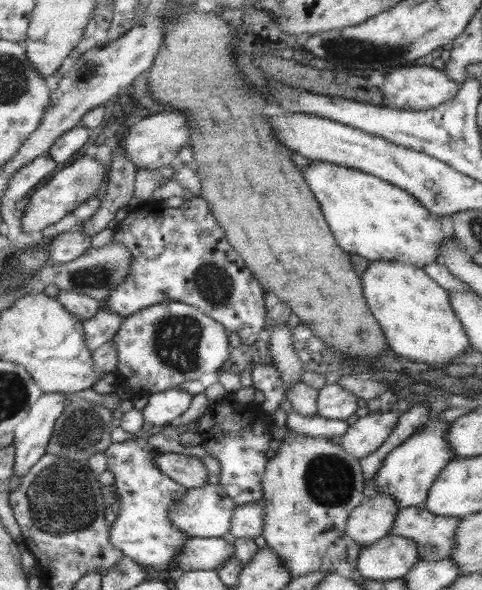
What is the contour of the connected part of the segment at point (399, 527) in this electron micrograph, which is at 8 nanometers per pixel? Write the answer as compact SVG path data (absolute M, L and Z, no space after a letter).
M406 506L396 511L388 534L410 538L416 542L418 559L448 558L454 543L454 531L460 518L446 518L428 512L422 506Z

